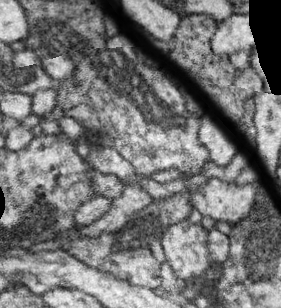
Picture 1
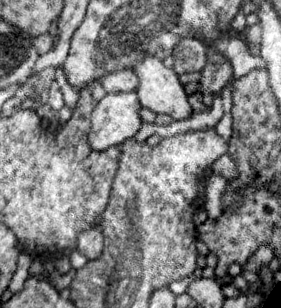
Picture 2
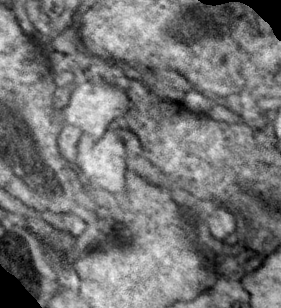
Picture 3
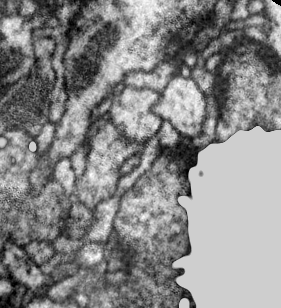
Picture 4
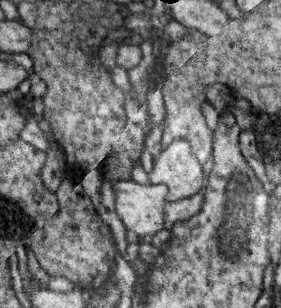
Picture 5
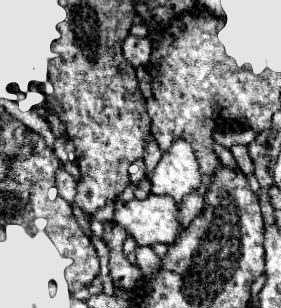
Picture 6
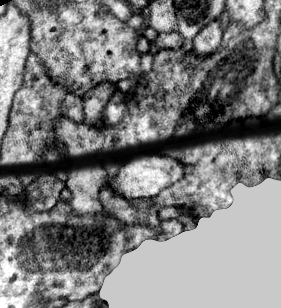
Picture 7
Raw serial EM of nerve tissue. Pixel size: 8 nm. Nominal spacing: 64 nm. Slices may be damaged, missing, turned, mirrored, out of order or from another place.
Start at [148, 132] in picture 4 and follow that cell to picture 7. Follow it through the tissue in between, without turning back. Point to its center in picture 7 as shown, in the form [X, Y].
[142, 174]

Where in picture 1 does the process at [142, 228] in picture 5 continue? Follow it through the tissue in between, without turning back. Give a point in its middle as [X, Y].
[215, 199]

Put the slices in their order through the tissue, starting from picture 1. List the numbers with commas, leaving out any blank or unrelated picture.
1, 7, 2, 6, 3, 5, 4

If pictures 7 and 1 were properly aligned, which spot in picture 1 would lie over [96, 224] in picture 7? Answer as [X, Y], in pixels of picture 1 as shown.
[256, 198]

